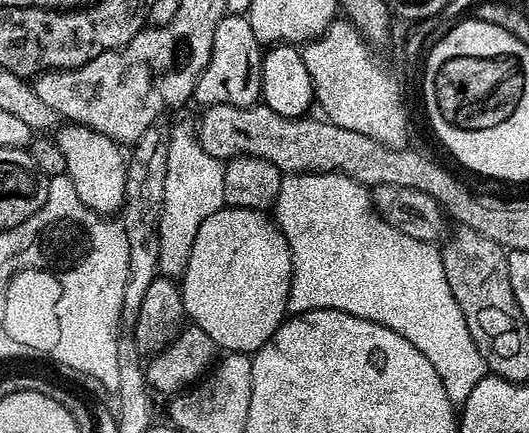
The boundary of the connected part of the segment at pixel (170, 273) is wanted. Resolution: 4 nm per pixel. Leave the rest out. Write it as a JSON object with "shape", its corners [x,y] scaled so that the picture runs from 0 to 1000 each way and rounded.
{"shape":[[[329,291],[319,321],[319,386],[312,400],[308,485],[301,508],[302,598],[299,628],[318,644],[344,642],[365,580],[365,552],[395,497],[425,473],[423,374],[380,339],[367,296]]]}

